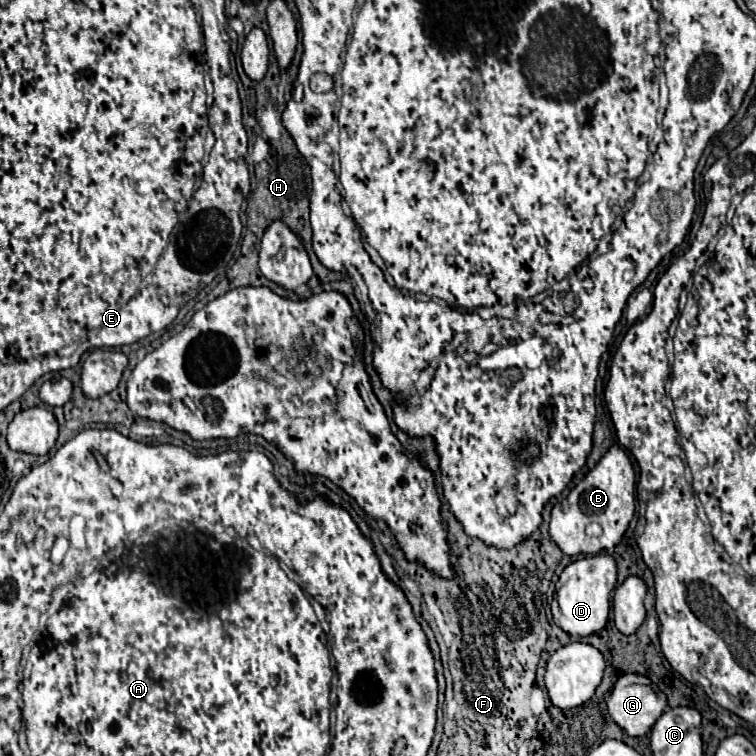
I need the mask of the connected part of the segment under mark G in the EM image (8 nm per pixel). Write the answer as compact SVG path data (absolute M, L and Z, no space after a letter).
M624 674L618 678L618 682L614 684L614 690L608 698L608 712L612 716L612 720L630 736L644 736L654 722L662 716L662 712L666 710L668 702L662 690L656 688L656 684L652 684L646 676L642 674Z

